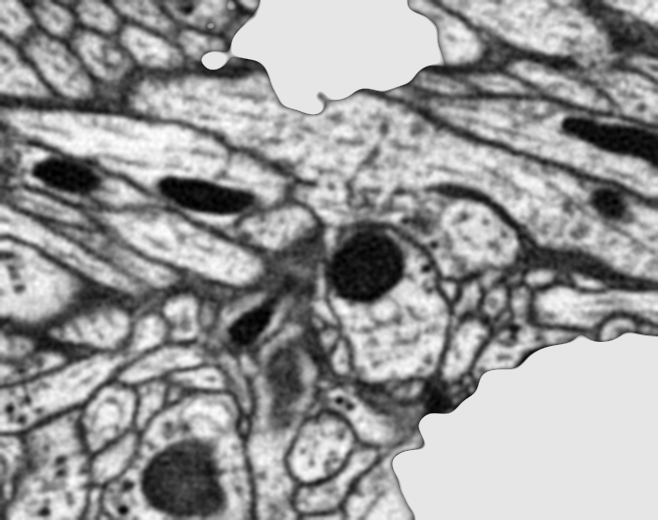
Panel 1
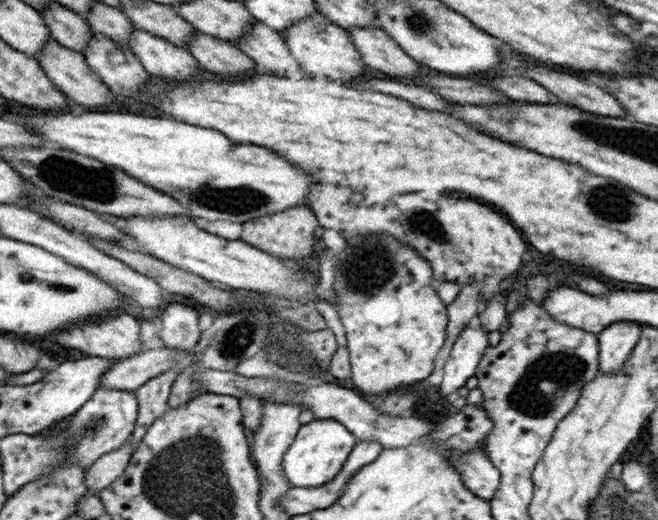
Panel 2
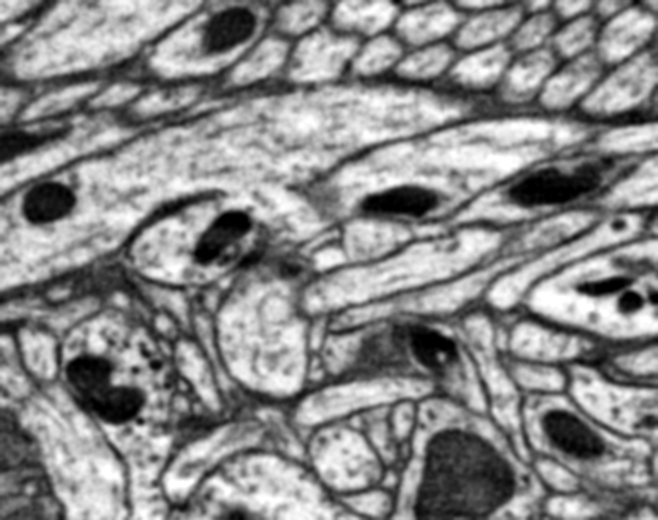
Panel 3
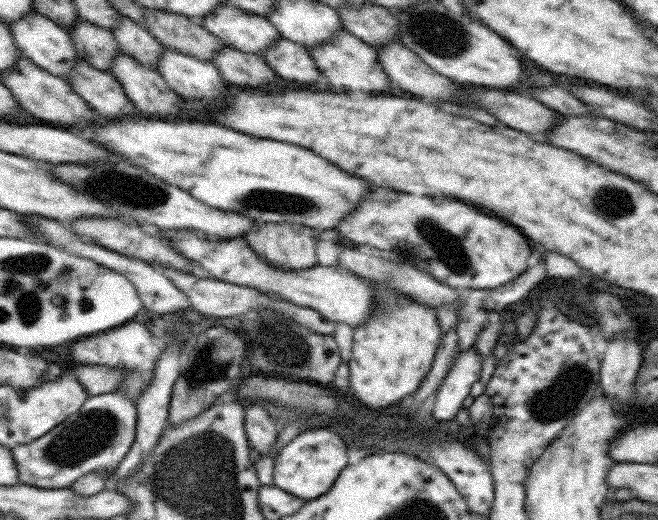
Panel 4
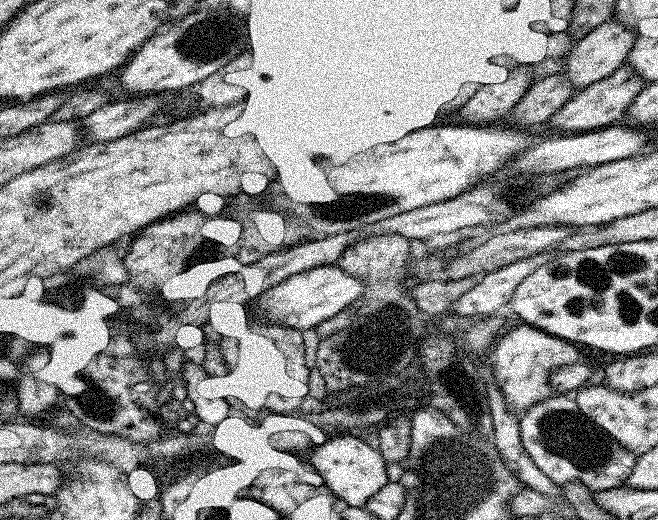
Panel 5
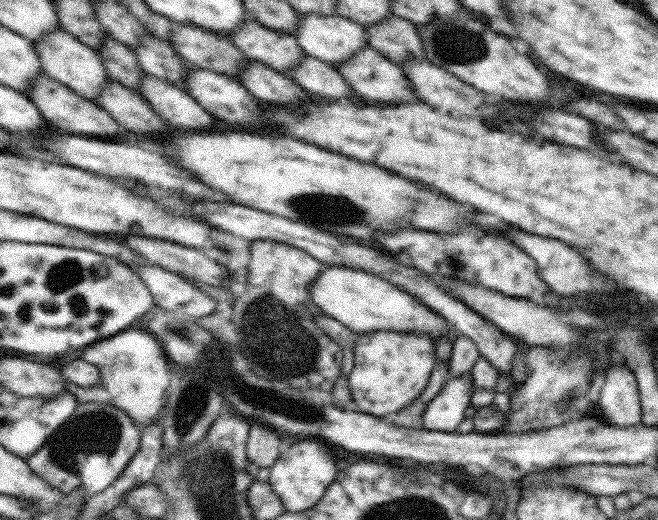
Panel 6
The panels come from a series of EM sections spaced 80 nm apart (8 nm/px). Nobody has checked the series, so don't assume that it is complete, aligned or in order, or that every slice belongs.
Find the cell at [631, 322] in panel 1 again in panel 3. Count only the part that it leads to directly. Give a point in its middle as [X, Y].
[38, 350]

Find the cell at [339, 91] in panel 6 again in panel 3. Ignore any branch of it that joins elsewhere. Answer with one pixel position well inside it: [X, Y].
[379, 55]

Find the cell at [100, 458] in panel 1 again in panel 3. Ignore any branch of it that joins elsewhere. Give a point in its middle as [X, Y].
[559, 480]

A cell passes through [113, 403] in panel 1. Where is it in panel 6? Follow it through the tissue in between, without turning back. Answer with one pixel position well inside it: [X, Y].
[88, 452]

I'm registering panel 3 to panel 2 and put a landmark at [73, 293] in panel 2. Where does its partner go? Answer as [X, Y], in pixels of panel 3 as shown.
[584, 293]

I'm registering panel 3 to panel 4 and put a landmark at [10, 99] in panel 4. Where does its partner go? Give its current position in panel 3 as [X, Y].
[647, 99]

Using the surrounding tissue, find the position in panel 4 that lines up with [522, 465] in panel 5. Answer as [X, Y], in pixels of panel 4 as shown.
[135, 465]

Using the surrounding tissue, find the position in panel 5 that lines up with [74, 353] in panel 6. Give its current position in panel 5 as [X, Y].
[583, 353]

